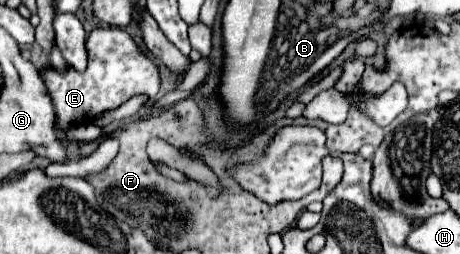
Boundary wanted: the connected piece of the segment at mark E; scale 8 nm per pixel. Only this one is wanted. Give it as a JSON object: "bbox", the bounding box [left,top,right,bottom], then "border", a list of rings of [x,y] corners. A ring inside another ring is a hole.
{"bbox":[40,27,160,131],"border":[[[98,27],[88,33],[86,39],[88,51],[88,67],[84,71],[76,71],[74,67],[66,67],[58,71],[54,67],[46,67],[40,71],[48,93],[56,111],[56,129],[62,131],[72,125],[92,123],[100,113],[120,107],[128,99],[136,95],[146,95],[154,99],[160,89],[160,69],[152,61],[148,53],[144,53],[136,41],[118,27]]]}

